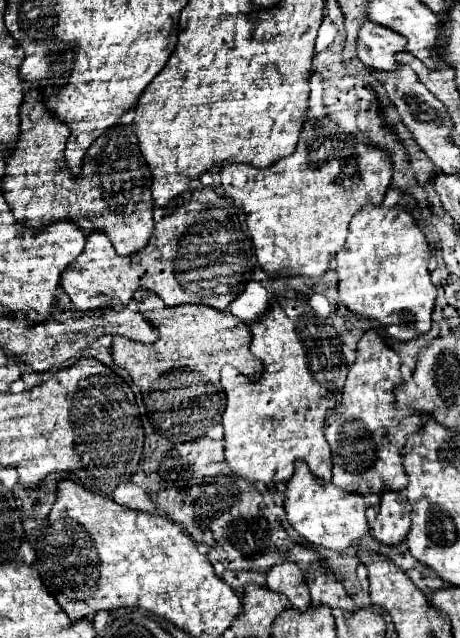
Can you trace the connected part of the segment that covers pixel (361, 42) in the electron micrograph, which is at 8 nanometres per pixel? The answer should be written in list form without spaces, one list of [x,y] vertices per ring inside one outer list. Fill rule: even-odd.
[[[362,19],[356,39],[356,57],[370,69],[392,71],[398,67],[394,53],[404,51],[404,43],[406,39],[400,33]]]

